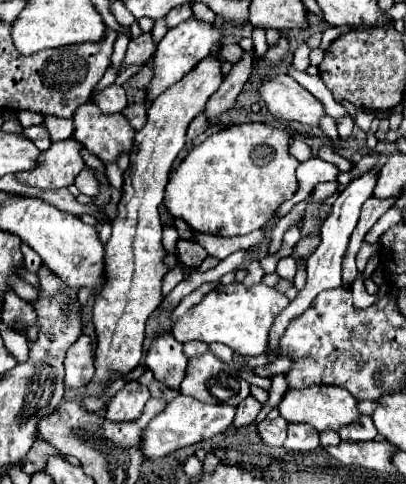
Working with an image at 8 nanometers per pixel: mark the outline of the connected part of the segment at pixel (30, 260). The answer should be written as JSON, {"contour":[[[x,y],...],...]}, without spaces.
{"contour":[[[22,243],[22,253],[24,253],[26,269],[28,269],[28,271],[32,271],[32,273],[38,273],[38,269],[40,269],[40,263],[42,263],[40,255],[38,255],[38,253],[36,253],[32,247],[28,247],[26,243]]]}

